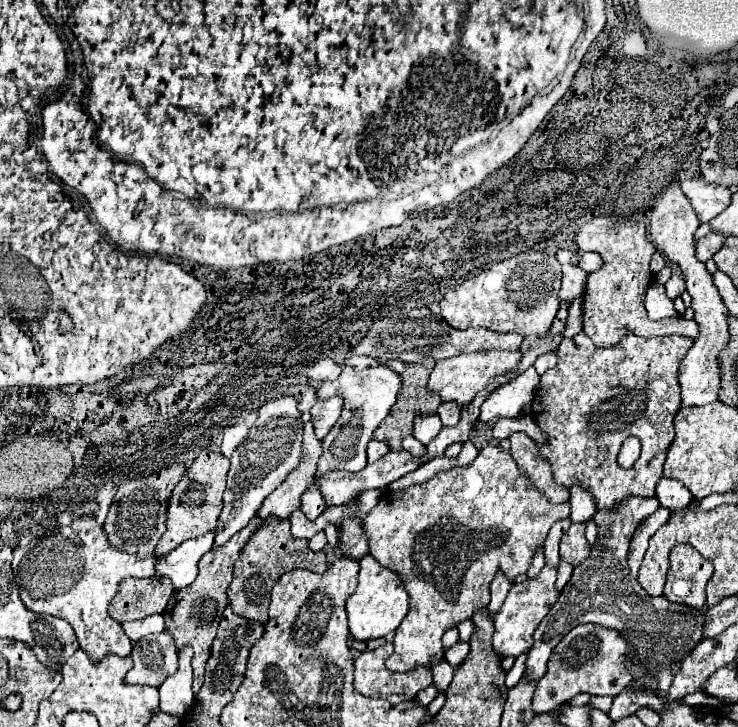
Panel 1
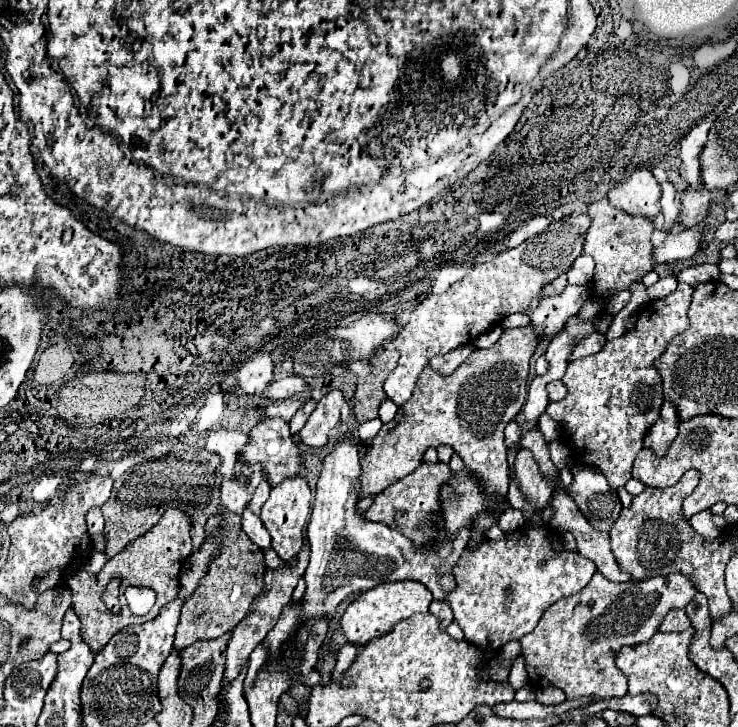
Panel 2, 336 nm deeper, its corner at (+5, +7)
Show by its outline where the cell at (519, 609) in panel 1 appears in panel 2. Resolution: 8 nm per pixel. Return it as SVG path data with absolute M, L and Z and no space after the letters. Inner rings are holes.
M523 524L503 540L485 540L473 552L461 554L453 568L457 588L447 596L447 604L473 646L499 650L505 642L529 634L551 604L577 594L595 572L593 560L567 552L549 526ZM507 588L511 588L511 598L505 594Z

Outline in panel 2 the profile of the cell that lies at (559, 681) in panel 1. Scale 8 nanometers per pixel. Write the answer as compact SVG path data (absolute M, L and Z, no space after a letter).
M597 572L591 582L579 590L577 594L555 602L539 620L533 632L521 638L523 656L527 660L529 684L533 688L557 686L567 694L567 700L597 696L597 698L621 698L627 694L627 676L619 672L615 664L615 656L623 646L635 646L641 642L649 642L653 634L659 630L659 624L671 612L671 608L685 608L685 604L693 598L697 588L683 574L669 574L667 578L657 576L641 582L611 582L601 572Z

